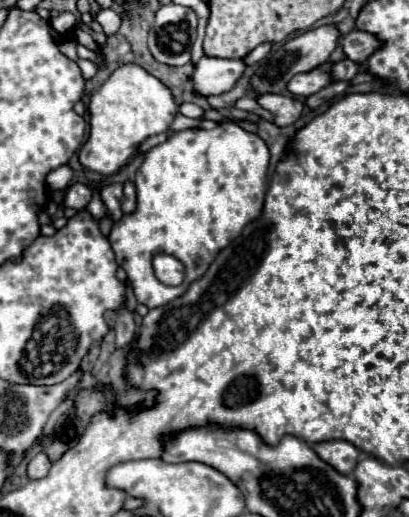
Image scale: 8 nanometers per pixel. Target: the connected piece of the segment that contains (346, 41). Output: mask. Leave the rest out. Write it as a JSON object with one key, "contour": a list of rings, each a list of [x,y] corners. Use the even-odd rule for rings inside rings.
{"contour":[[[354,29],[342,39],[342,47],[344,47],[344,53],[350,59],[354,59],[358,63],[364,63],[374,51],[378,51],[382,47],[382,43],[374,33]]]}

